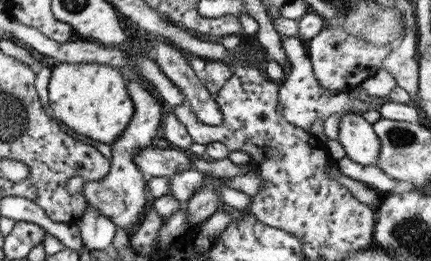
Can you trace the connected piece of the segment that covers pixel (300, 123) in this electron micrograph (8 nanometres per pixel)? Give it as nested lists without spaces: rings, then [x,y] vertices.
[[[280,35],[280,44],[282,44],[282,50],[286,54],[288,62],[290,62],[290,73],[284,80],[284,83],[279,85],[278,89],[278,102],[282,106],[282,116],[286,119],[286,122],[297,126],[300,129],[310,132],[310,123],[314,121],[324,122],[326,117],[330,114],[338,111],[346,111],[352,109],[356,111],[356,114],[362,114],[366,110],[372,109],[376,102],[362,102],[358,98],[350,98],[348,93],[344,92],[328,92],[324,90],[320,84],[316,83],[313,76],[312,66],[308,60],[307,52],[305,50],[304,41],[294,37],[282,37]]]

